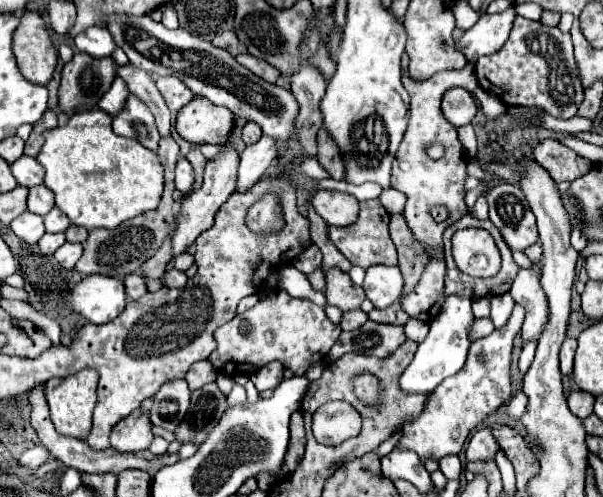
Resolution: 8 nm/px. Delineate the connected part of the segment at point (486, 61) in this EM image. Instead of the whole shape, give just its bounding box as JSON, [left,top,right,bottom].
[475,16,585,118]

